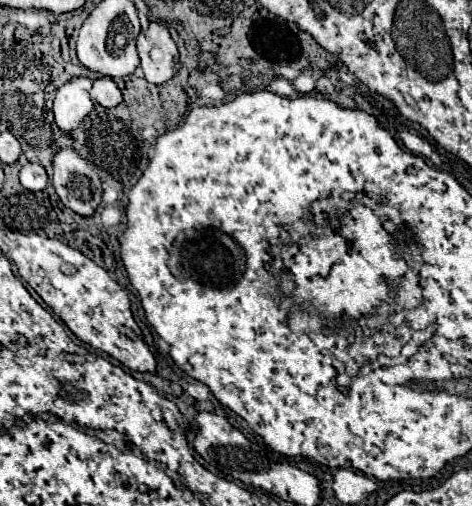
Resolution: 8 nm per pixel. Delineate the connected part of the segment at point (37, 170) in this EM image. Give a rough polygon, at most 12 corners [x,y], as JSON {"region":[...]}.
{"region":[[26,163],[20,183],[30,191],[42,191],[48,183],[42,165]]}

